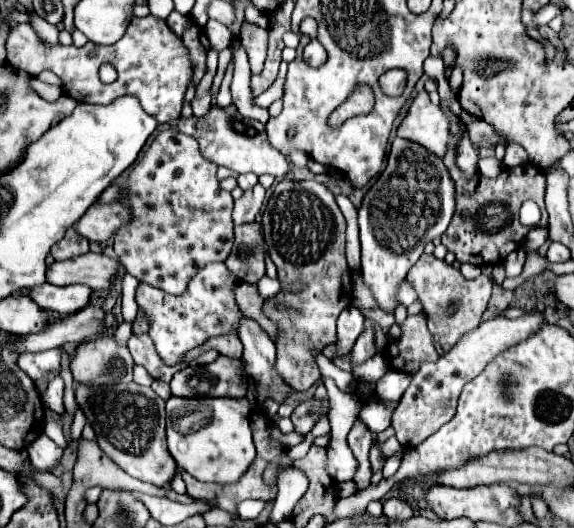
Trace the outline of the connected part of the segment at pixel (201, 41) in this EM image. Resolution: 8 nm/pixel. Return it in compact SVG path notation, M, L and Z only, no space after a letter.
M195 24L185 36L183 44L189 48L189 56L194 64L193 82L198 85L207 71L206 59L209 50L209 42L205 38L205 32Z

